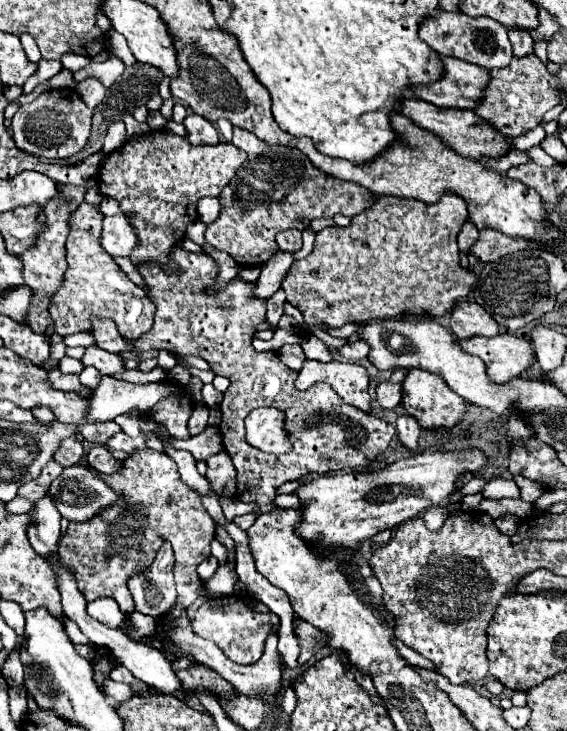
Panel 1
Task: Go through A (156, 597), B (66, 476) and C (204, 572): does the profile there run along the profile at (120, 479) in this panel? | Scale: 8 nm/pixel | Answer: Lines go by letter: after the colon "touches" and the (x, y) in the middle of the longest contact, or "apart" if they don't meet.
A: touches (147, 567)
B: touches (107, 507)
C: touches (197, 566)

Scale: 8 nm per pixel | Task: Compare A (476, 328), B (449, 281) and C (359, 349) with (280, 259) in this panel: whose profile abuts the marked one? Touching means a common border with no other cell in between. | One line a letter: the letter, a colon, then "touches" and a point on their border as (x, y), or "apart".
A: apart
B: touches (286, 273)
C: apart

